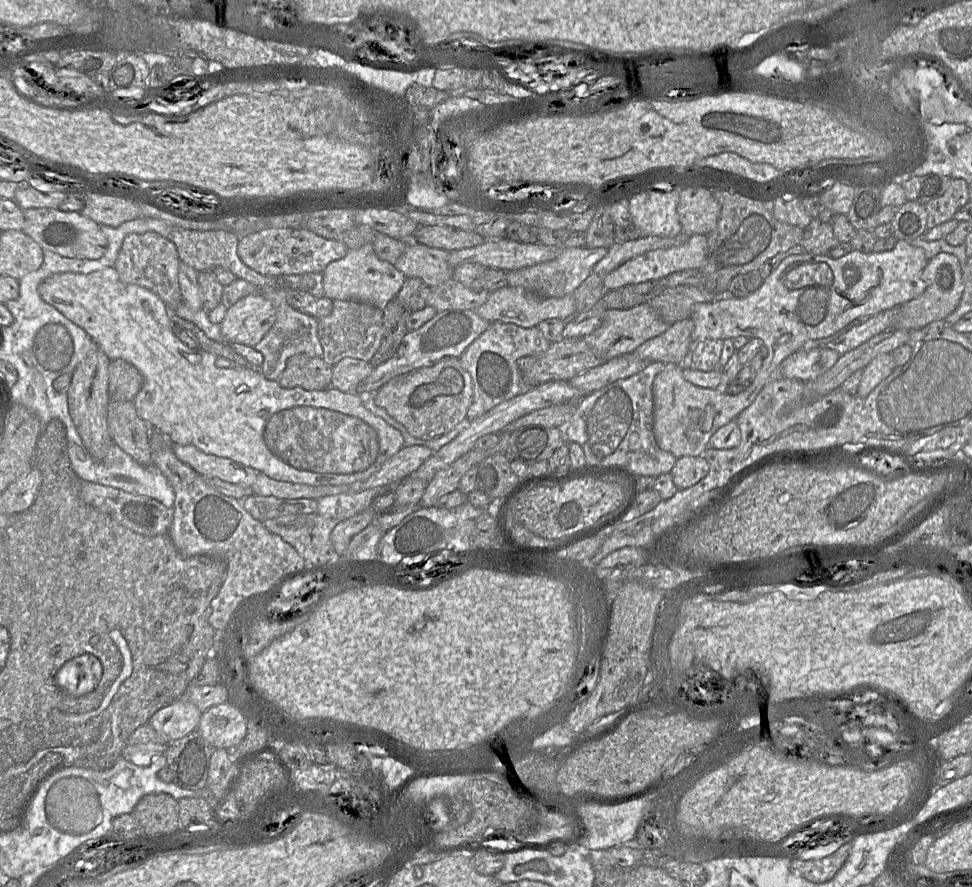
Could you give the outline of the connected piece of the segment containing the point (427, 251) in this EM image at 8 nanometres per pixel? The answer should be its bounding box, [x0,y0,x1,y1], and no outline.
[393,240,455,287]

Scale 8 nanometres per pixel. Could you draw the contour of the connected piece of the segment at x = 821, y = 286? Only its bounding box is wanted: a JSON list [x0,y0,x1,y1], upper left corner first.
[690,239,929,382]

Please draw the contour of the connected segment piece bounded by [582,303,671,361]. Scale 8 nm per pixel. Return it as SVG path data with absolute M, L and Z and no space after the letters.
M642 303L629 309L607 309L600 327L582 339L602 361L608 361L623 354L633 353L637 347L663 334L670 326L649 303Z

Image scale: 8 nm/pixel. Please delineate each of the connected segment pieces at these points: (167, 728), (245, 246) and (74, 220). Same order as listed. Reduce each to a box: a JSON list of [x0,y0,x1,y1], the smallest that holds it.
[[149,698,202,742],[237,227,347,275],[23,208,108,259]]

